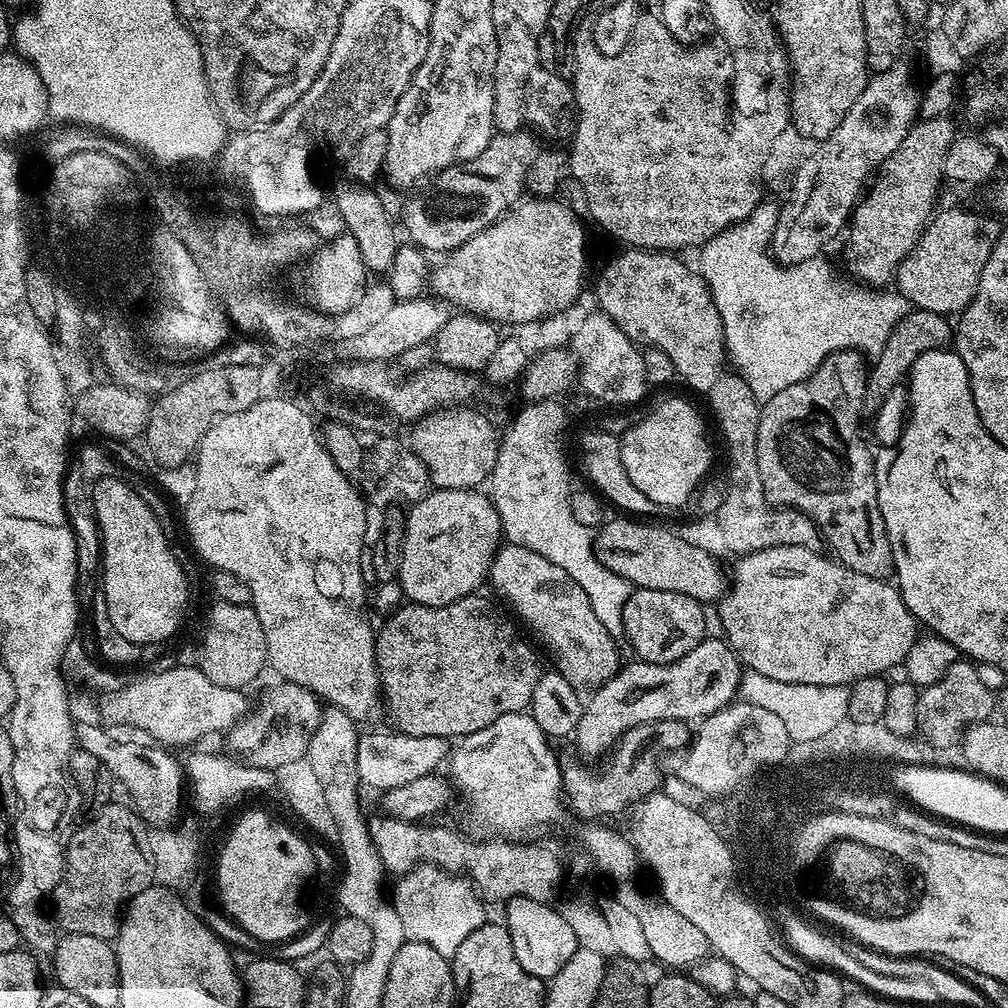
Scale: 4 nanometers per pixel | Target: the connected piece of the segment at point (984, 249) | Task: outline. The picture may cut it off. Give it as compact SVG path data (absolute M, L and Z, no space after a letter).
M968 208L937 211L924 230L919 243L903 262L894 277L895 291L908 299L913 309L955 317L970 306L982 278L982 266L990 258L1002 227L997 217L983 216Z

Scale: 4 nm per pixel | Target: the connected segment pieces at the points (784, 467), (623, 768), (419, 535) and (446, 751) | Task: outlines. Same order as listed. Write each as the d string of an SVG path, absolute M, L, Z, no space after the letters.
M852 348L830 354L821 362L817 372L810 374L802 382L794 382L794 386L786 386L786 390L778 390L778 394L774 394L774 398L763 401L758 430L756 431L756 461L758 462L758 474L762 478L764 493L768 495L768 501L771 504L781 508L794 508L796 511L809 516L816 523L817 528L820 529L823 543L832 547L832 550L830 550L831 555L850 570L858 570L858 574L866 574L870 578L891 581L896 570L896 563L892 553L892 543L886 534L882 510L878 506L878 468L876 472L876 464L872 461L872 452L868 449L863 434L860 433L860 421L862 421L860 412L862 410L863 395L866 394L870 369L867 363L864 365L864 360L865 357Z
M634 726L626 732L623 738L616 741L615 748L603 761L604 769L601 772L591 772L589 765L565 763L560 769L564 783L562 795L567 807L572 808L581 816L584 822L596 822L599 816L616 816L619 812L627 813L641 798L649 795L657 787L660 761L662 754L656 751L659 748L662 754L667 753L664 740L656 736L656 728Z
M436 488L429 491L407 510L408 521L402 524L400 541L400 572L398 585L413 604L422 606L446 606L473 595L483 581L487 581L491 564L502 544L501 518L491 499L481 491L473 489Z
M387 731L363 733L358 744L358 754L355 756L361 785L378 792L396 789L417 778L433 775L439 769L437 767L449 759L454 747L453 741L446 736L408 736Z

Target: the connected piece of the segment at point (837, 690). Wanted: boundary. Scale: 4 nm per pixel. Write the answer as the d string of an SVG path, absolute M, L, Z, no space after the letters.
M750 670L741 677L739 695L745 703L777 715L786 727L789 741L804 743L829 734L840 722L848 719L850 692L845 684L810 686L808 683L777 682Z

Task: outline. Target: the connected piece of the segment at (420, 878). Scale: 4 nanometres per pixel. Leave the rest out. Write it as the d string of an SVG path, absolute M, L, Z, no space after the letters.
M418 864L397 880L400 881L393 892L391 889L390 899L398 910L398 918L402 918L406 940L426 942L426 946L434 946L438 954L451 958L458 946L462 946L462 942L486 922L484 908L480 905L481 897L467 883L443 868L434 864Z

